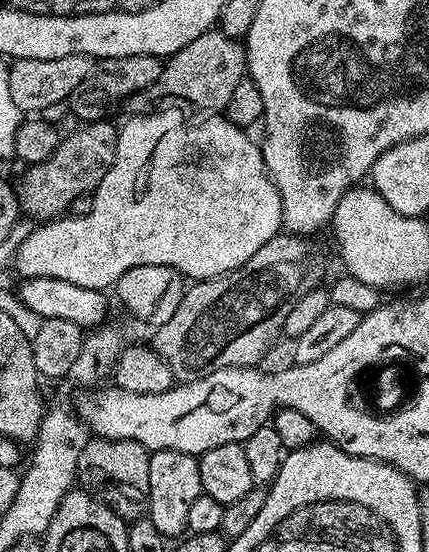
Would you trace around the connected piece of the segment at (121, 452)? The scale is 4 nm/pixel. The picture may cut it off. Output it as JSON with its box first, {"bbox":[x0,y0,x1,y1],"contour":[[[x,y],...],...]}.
{"bbox":[76,437,150,520],"contour":[[[89,437],[86,448],[82,448],[82,456],[78,456],[76,476],[119,518],[135,520],[147,515],[150,501],[150,452],[142,444],[134,440]]]}

